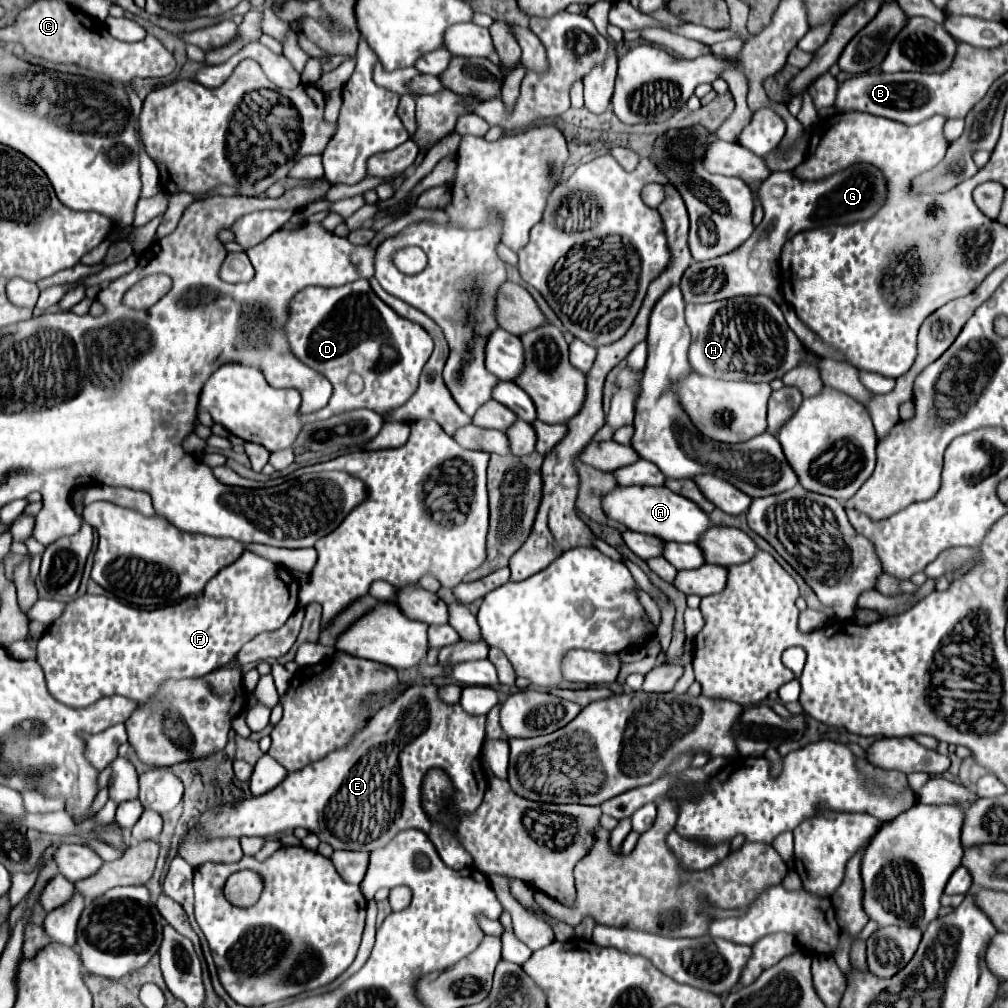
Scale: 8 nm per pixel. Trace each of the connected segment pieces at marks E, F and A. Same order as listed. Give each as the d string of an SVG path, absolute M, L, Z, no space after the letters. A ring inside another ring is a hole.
M418 683L408 687L400 699L382 707L380 713L362 729L348 747L338 749L336 753L328 753L328 757L316 761L316 765L304 767L300 773L288 773L288 777L268 791L266 795L244 799L238 803L216 805L208 809L190 831L198 831L204 839L222 839L222 837L270 837L286 829L304 827L310 833L318 835L320 841L332 845L332 849L344 851L366 851L372 853L388 845L400 831L404 829L420 829L434 843L440 859L450 869L464 869L472 865L472 857L468 851L460 847L456 837L448 833L438 823L432 823L420 805L420 789L422 779L428 769L440 767L444 769L454 783L454 807L460 813L472 813L480 803L488 787L488 773L482 767L480 753L486 739L486 715L474 716L464 713L460 705L446 705L436 695L438 687L432 683Z
M244 551L238 561L234 561L234 563L228 565L228 567L224 567L224 569L218 573L218 577L214 577L214 579L206 585L206 589L204 589L202 595L198 595L198 597L188 597L188 599L184 599L184 601L180 601L180 603L176 603L176 605L170 605L170 607L162 607L162 609L149 611L125 604L112 595L90 595L86 593L86 595L76 597L74 601L66 603L66 609L64 609L64 613L60 615L60 619L58 619L56 623L52 623L52 625L48 627L48 631L44 633L44 637L38 641L38 663L40 663L40 667L42 667L44 675L46 675L46 683L48 683L50 695L52 695L54 699L58 699L60 703L68 705L68 707L88 707L88 705L96 703L98 699L102 699L102 697L112 697L112 695L122 695L122 697L128 697L128 699L132 699L132 701L136 701L136 703L144 703L144 701L150 701L150 699L160 691L160 687L162 687L166 681L170 681L170 679L188 679L188 677L204 677L204 675L212 673L214 669L220 669L220 667L228 665L228 663L238 655L238 651L242 649L242 645L248 643L248 641L252 641L252 637L256 637L258 633L266 633L266 631L276 631L276 629L280 629L280 627L288 621L288 617L296 611L296 607L298 607L298 591L300 591L298 579L296 579L284 565L274 563L274 561L270 561L270 559L266 559L266 557L258 555L258 553Z
M618 487L602 499L608 517L624 523L630 531L650 533L664 541L698 543L700 535L712 527L710 517L690 499L672 493L668 487Z

